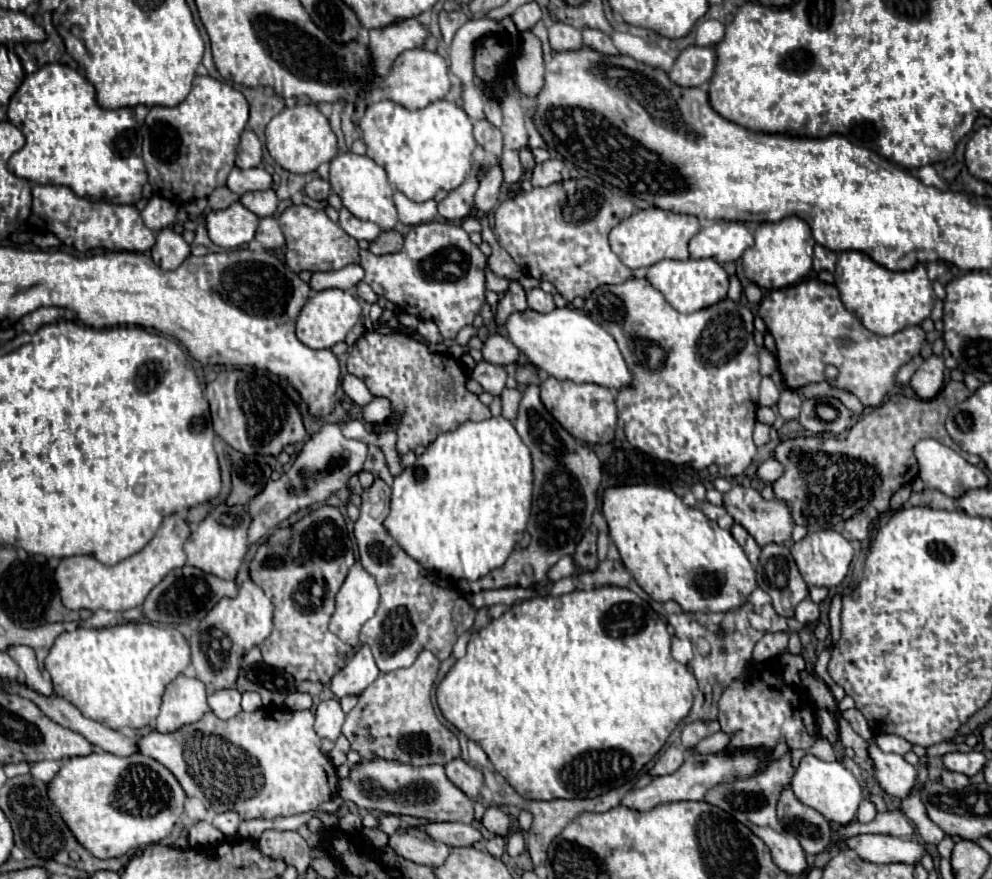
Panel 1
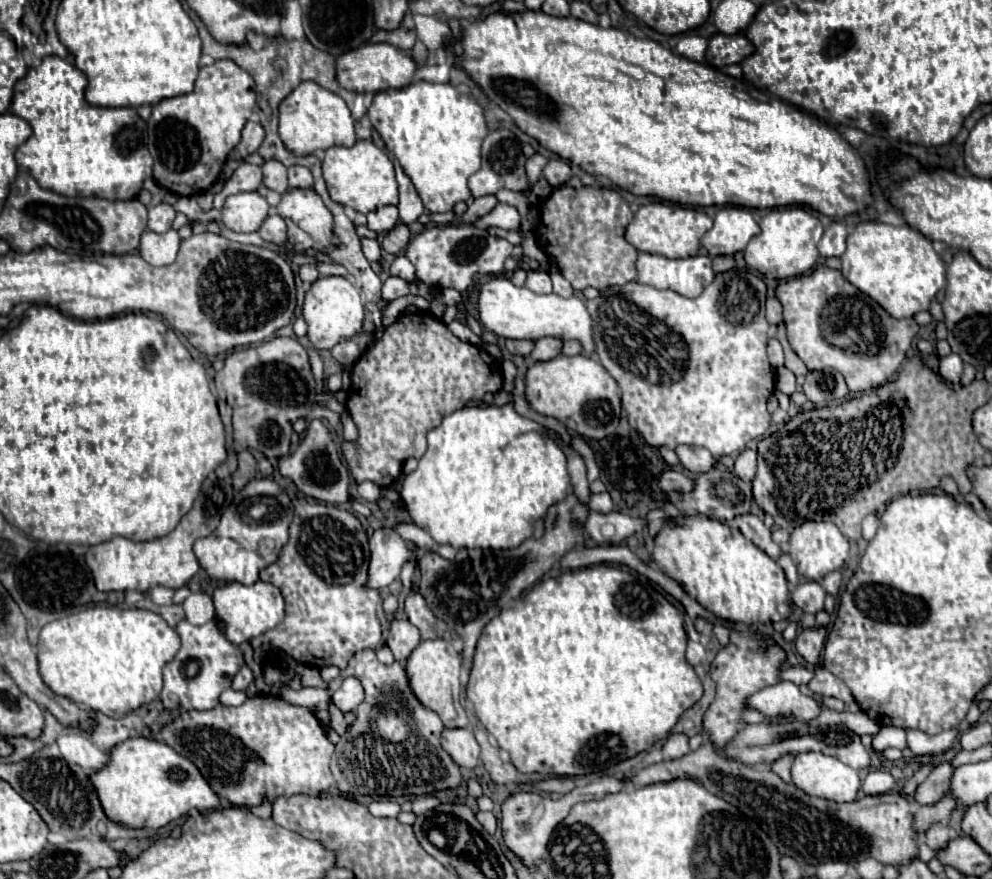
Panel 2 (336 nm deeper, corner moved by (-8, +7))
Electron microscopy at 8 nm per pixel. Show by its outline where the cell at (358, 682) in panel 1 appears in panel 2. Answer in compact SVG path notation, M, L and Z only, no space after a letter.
M394 619L386 645L392 649L396 661L406 661L408 655L418 647L422 641L420 631L408 619Z

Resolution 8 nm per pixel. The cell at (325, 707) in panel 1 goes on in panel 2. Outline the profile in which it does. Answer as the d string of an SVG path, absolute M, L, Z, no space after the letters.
M356 677L344 679L344 683L340 685L340 689L332 695L332 701L334 701L334 705L336 705L342 713L354 711L354 709L364 701L364 689L362 689L360 681L358 681Z

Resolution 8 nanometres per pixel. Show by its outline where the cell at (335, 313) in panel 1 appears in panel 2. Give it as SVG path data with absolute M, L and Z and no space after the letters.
M320 277L316 279L304 297L302 317L308 325L308 339L316 349L332 349L336 343L352 339L362 329L364 321L364 305L360 291L348 283L344 277Z

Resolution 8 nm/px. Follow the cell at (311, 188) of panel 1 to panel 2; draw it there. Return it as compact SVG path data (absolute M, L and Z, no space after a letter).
M300 165L288 167L288 181L290 181L290 187L300 187L300 189L312 187L312 183L314 183L312 173L306 167L300 167Z

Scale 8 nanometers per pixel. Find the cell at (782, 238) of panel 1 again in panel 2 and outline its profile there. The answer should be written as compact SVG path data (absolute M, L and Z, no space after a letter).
M782 207L768 211L760 221L760 235L752 237L744 249L746 263L770 279L788 279L808 273L818 261L818 241L824 227L816 215L802 207Z

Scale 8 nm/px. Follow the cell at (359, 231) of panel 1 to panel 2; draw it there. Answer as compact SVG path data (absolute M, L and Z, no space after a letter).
M386 205L368 213L368 227L376 233L390 231L396 225L396 221L398 221L398 209L394 205Z

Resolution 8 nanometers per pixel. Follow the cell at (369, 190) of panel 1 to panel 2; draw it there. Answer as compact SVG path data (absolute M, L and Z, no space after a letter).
M356 141L352 147L330 147L322 161L322 175L330 197L342 207L352 207L360 213L370 213L384 205L398 205L398 183L394 165L386 151L372 141Z

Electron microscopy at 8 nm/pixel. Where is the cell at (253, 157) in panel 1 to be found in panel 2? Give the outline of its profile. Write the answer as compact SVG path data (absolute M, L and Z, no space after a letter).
M248 121L248 123L244 125L244 129L242 129L242 141L238 143L236 151L238 151L242 157L246 157L246 155L254 153L254 151L262 145L262 141L264 141L264 129L262 129L262 125Z

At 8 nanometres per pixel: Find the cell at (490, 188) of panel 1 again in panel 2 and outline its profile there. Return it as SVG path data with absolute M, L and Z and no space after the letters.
M484 195L484 197L474 199L472 205L466 209L466 213L460 217L462 223L472 223L472 225L474 225L476 219L488 215L488 213L496 207L496 203L498 203L498 199L496 199L494 195Z

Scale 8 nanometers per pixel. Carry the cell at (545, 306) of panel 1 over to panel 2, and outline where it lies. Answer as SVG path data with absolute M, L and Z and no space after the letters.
M528 269L528 277L526 277L526 287L534 293L552 293L552 281L550 275L546 271L534 271Z

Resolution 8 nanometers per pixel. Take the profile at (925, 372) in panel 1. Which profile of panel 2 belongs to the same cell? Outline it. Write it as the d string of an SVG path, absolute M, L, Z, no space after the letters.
M950 353L940 359L940 375L950 383L960 383L962 369L964 369L964 363L960 361L958 353Z

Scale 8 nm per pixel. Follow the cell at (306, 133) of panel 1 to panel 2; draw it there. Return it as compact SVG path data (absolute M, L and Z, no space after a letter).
M302 81L280 105L280 139L294 155L310 155L316 149L334 145L352 147L356 143L354 119L344 99L314 81Z

